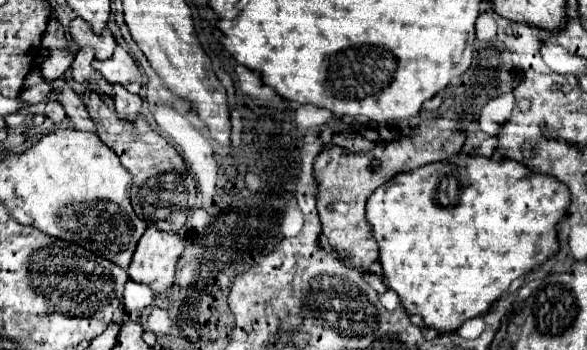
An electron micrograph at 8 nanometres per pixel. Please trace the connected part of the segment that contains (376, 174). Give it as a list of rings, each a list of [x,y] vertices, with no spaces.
[[[429,119],[421,135],[399,137],[397,141],[375,143],[367,153],[351,153],[343,147],[327,147],[319,153],[315,161],[315,179],[319,183],[317,193],[317,211],[323,225],[323,235],[329,237],[329,243],[337,255],[349,267],[365,269],[379,259],[379,247],[373,239],[371,227],[365,219],[365,203],[375,187],[389,181],[395,173],[411,171],[433,161],[443,161],[453,153],[459,153],[467,135],[461,129],[447,129],[439,125],[439,119]]]

